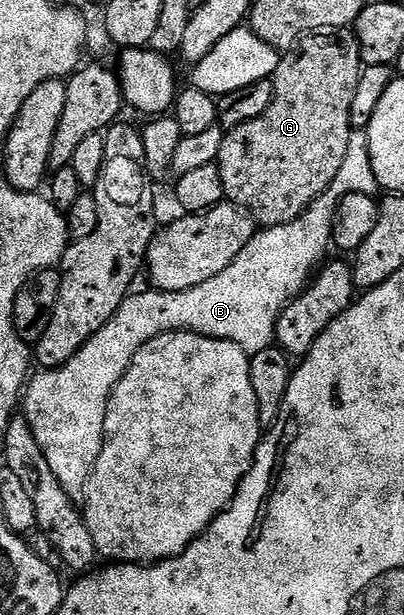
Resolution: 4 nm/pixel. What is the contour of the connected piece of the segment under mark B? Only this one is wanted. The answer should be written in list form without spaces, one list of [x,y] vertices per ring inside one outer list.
[[[354,129],[349,132],[347,153],[343,156],[343,165],[339,165],[339,173],[335,173],[335,181],[327,185],[324,193],[301,216],[285,225],[258,230],[251,237],[251,241],[243,245],[243,253],[239,253],[239,257],[235,257],[235,261],[231,261],[231,265],[227,265],[223,273],[203,281],[203,285],[195,285],[195,289],[148,289],[149,291],[141,291],[138,295],[137,292],[129,294],[123,305],[119,305],[115,317],[111,317],[111,321],[107,321],[107,325],[103,325],[103,329],[99,329],[99,333],[95,333],[95,337],[91,337],[91,341],[87,341],[87,345],[83,345],[83,349],[79,349],[79,353],[71,357],[71,361],[61,367],[38,370],[28,380],[23,392],[23,417],[31,425],[35,441],[39,441],[39,449],[43,449],[43,457],[47,457],[47,462],[51,465],[51,473],[59,477],[59,485],[63,485],[65,492],[74,501],[84,496],[85,489],[89,486],[89,475],[93,472],[105,440],[105,418],[111,393],[115,385],[119,385],[123,373],[127,373],[132,365],[135,353],[139,353],[139,349],[143,349],[147,341],[172,331],[190,331],[219,341],[231,341],[250,357],[274,346],[281,311],[309,284],[318,268],[326,262],[325,254],[331,251],[333,222],[339,201],[343,201],[343,197],[351,193],[376,196],[378,191],[375,169],[371,169],[368,130]]]

